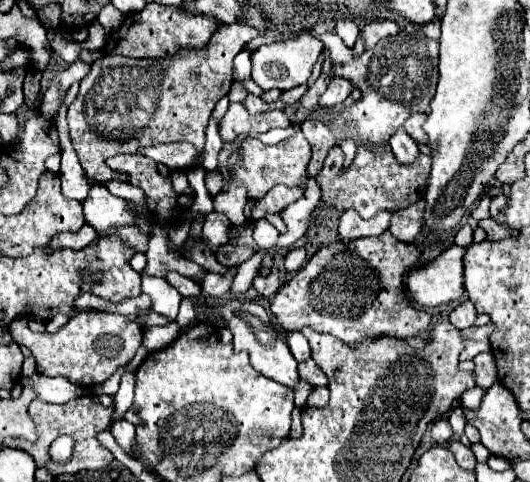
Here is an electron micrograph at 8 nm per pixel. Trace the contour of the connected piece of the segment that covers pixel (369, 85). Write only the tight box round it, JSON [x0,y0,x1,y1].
[310,30,438,148]

